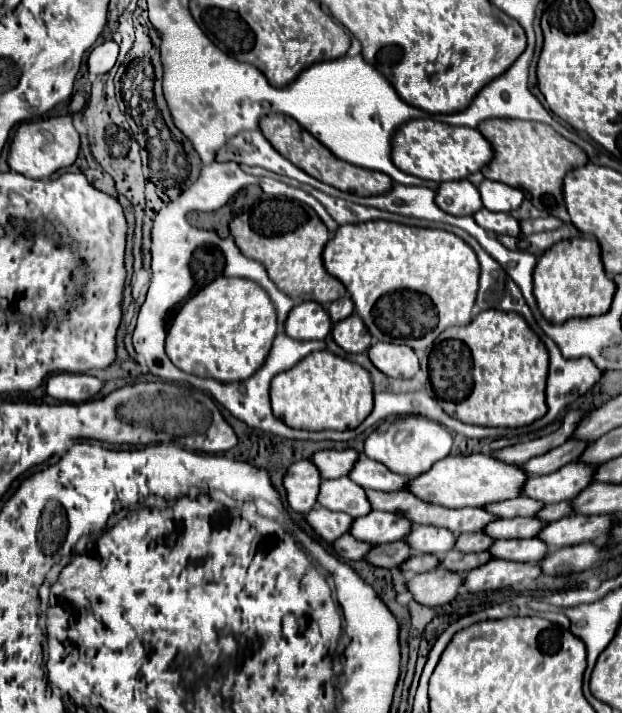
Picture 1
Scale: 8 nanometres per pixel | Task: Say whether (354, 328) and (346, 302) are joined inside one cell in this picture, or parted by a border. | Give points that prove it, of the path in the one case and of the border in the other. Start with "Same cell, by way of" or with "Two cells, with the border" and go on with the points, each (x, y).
Two cells, with the border (333, 324), (337, 324), (338, 322), (344, 320), (344, 318), (348, 318), (348, 316), (351, 316), (353, 313), (355, 313)

